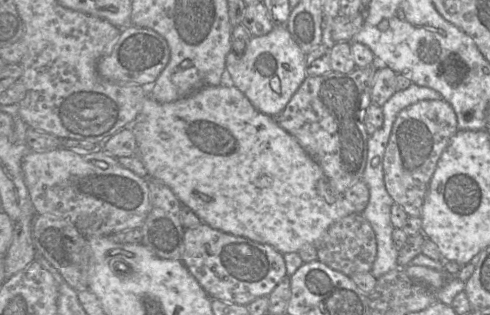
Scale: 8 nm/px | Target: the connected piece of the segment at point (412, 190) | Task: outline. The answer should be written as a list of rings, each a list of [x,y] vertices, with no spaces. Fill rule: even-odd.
[[[444,99],[421,100],[398,113],[383,157],[383,174],[386,191],[408,216],[421,216],[438,160],[457,131],[455,111]]]

